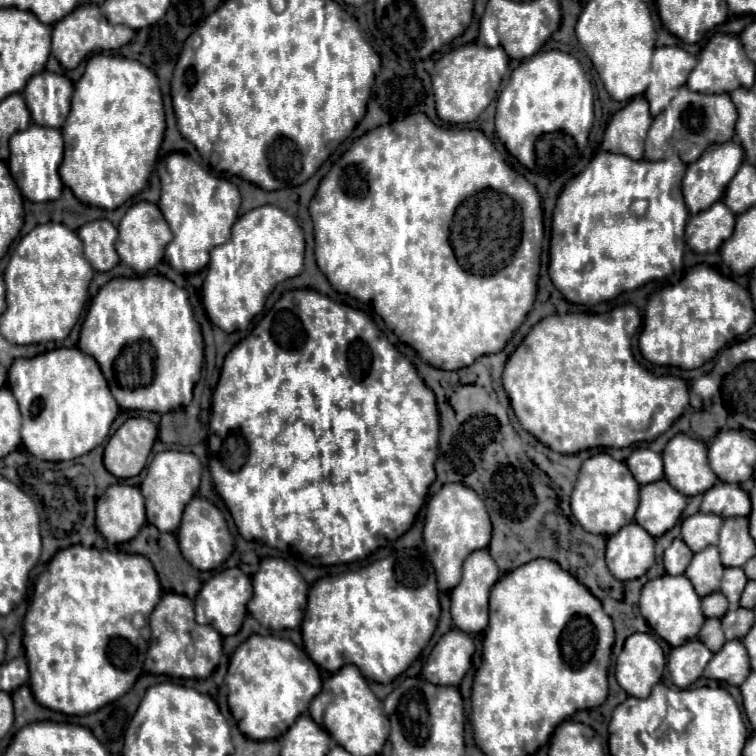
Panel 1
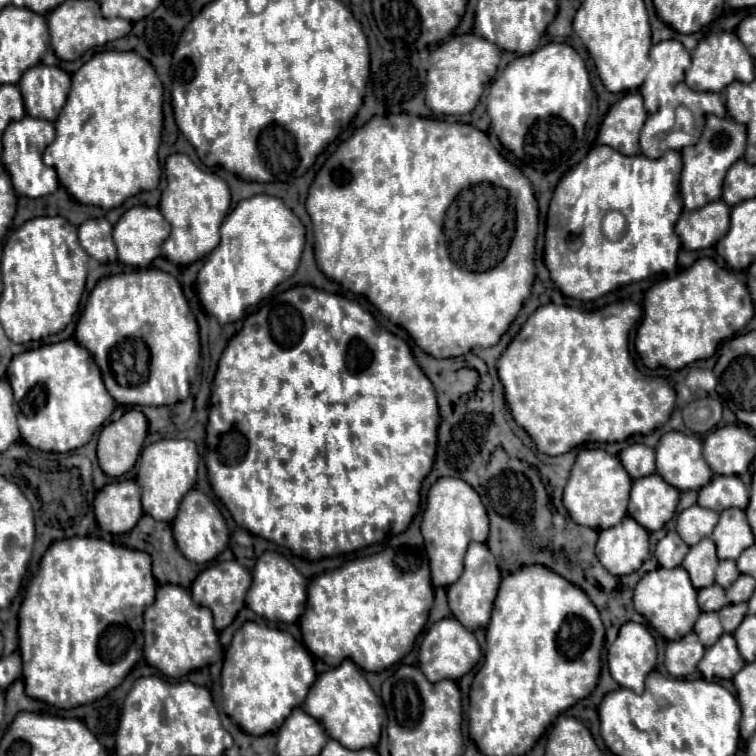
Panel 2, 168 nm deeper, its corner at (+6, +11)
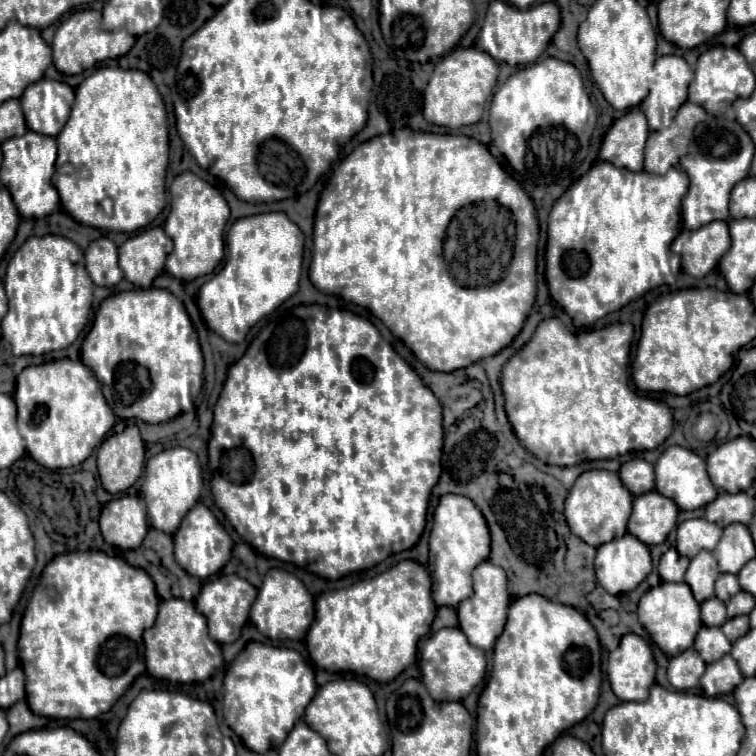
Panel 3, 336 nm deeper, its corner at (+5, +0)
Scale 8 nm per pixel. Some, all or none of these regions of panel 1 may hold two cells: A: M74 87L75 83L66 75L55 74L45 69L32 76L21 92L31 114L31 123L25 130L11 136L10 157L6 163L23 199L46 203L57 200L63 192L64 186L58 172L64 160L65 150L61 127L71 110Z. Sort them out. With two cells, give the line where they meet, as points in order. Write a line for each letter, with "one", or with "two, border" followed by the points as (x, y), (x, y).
A: two, border (31, 123), (46, 125), (60, 129)

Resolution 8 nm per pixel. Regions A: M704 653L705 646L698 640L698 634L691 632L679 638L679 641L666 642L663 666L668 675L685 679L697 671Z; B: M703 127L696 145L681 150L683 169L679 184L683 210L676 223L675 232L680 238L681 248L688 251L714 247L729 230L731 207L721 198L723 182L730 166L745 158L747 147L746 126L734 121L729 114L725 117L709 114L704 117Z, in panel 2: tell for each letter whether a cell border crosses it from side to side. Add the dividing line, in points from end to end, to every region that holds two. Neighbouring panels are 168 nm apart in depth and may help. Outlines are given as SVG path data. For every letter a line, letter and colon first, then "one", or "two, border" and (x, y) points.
A: one
B: two, border (720, 198), (708, 201), (700, 208), (683, 210)

